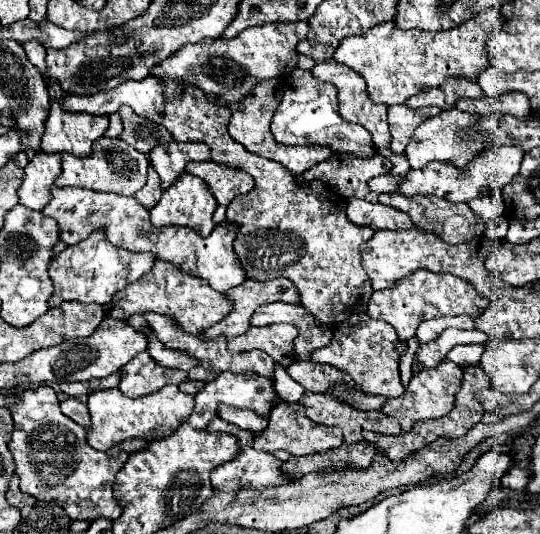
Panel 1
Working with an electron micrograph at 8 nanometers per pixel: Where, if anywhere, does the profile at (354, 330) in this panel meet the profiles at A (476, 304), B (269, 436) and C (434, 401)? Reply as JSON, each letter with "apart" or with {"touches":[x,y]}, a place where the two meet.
{"A":{"touches":[388,324]},"B":"apart","C":{"touches":[397,397]}}

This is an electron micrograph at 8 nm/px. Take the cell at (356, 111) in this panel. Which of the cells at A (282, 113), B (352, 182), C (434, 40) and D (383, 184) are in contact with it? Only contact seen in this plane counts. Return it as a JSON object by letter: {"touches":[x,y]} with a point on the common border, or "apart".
{"A":{"touches":[340,110]},"B":{"touches":[387,159]},"C":{"touches":[363,79]},"D":{"touches":[397,174]}}

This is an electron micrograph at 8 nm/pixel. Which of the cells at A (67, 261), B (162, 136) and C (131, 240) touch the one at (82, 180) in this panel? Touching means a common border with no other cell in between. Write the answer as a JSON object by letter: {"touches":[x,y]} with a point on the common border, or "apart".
{"A":"apart","B":{"touches":[132,147]},"C":{"touches":[94,190]}}

